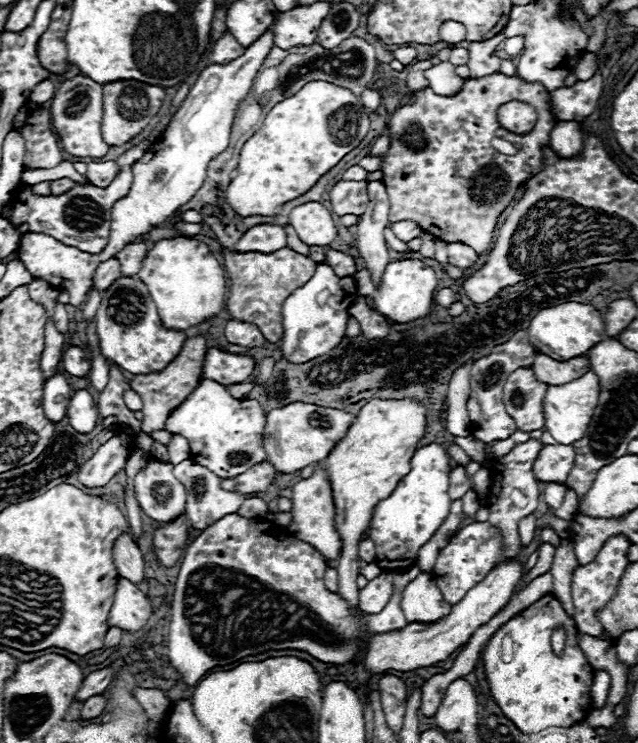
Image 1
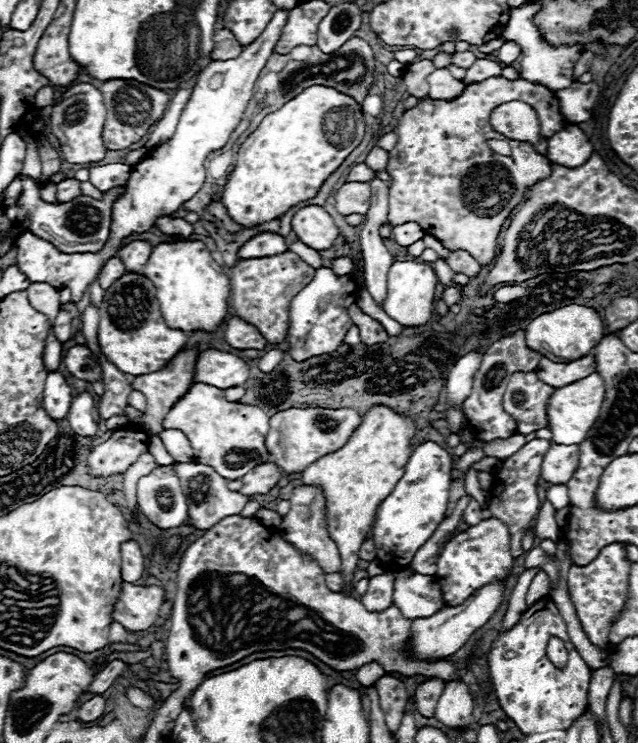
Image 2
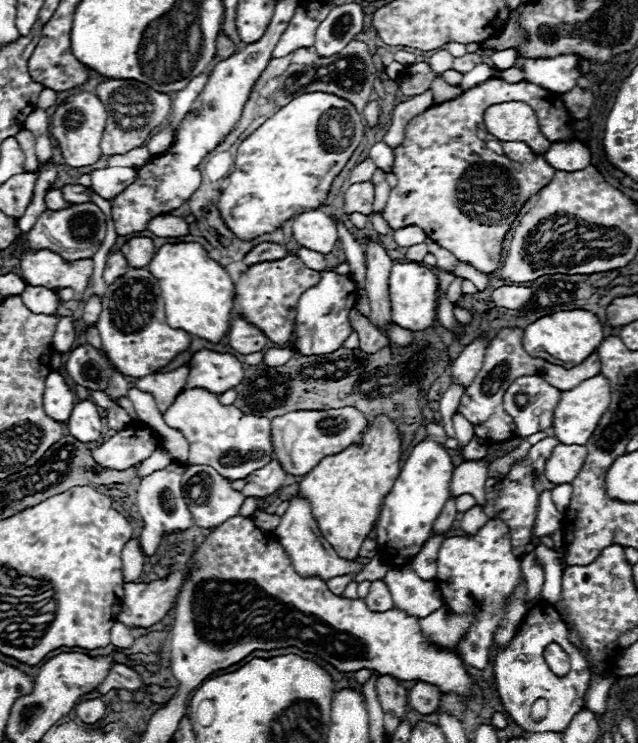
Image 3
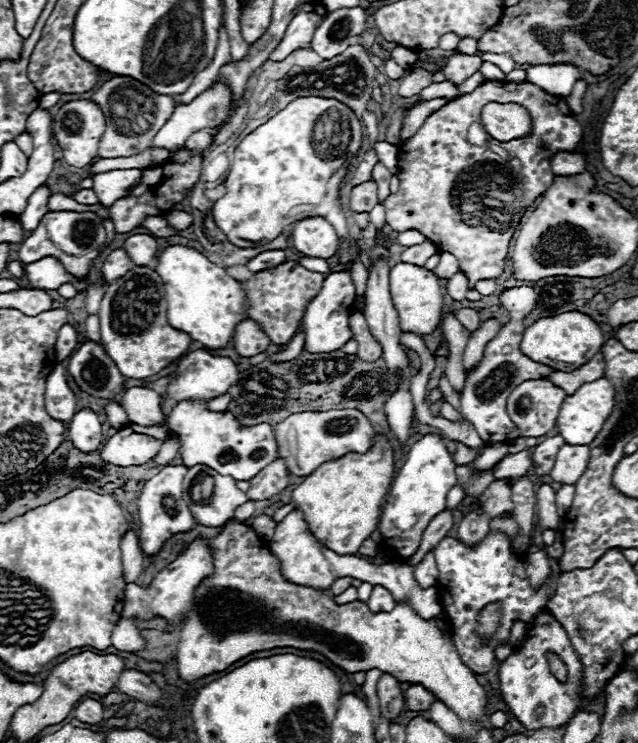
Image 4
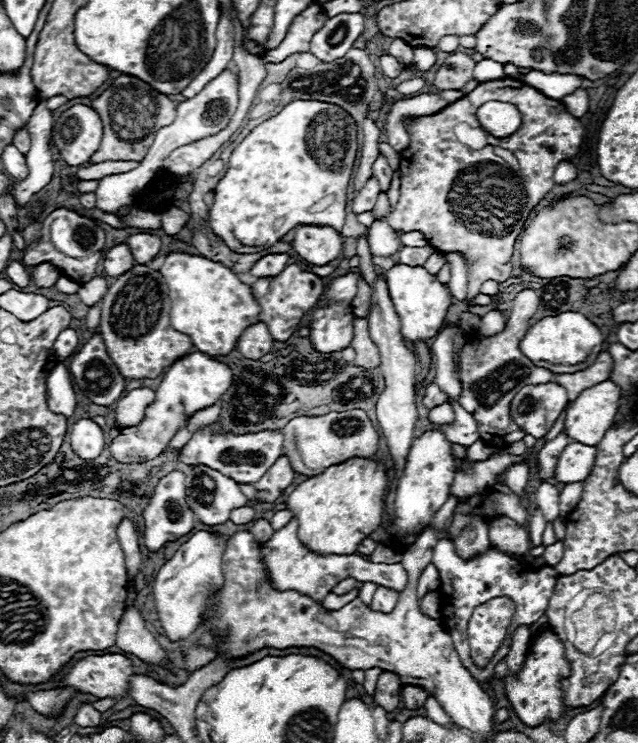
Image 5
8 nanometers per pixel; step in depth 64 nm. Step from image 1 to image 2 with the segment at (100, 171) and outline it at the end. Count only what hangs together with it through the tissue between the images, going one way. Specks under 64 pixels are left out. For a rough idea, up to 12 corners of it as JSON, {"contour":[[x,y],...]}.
{"contour":[[126,164],[90,168],[90,182],[108,192],[128,180]]}

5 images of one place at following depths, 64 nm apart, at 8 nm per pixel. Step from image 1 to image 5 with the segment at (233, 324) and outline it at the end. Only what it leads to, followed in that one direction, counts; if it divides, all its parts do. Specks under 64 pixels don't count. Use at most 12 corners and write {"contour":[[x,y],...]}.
{"contour":[[266,324],[246,328],[236,350],[258,360],[272,350]]}

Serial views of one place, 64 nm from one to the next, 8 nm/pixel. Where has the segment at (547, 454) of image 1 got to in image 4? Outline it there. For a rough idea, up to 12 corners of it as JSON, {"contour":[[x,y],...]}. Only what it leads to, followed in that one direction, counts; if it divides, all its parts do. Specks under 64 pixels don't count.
{"contour":[[564,444],[550,478],[574,484],[590,460],[588,446]]}

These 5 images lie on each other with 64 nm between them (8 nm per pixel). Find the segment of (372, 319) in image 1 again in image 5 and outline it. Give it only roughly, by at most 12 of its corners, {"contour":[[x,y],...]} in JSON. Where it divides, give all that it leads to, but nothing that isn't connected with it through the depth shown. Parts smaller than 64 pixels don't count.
{"contour":[[354,318],[356,366],[376,368],[378,346],[368,334],[366,318]]}

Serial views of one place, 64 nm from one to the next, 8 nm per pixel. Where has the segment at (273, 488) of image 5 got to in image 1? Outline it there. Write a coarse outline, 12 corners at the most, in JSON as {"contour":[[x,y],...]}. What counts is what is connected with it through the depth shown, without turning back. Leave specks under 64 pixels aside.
{"contour":[[268,462],[236,476],[236,492],[264,492],[276,476]]}

